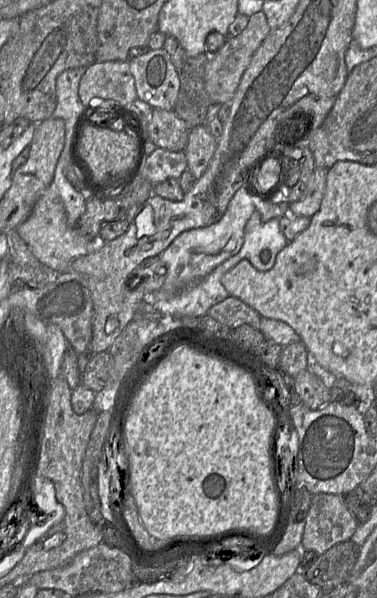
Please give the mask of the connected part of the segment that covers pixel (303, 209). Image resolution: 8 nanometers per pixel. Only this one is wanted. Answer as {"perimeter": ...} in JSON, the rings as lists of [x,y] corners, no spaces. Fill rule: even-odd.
{"perimeter":[[[315,165],[313,177],[309,180],[301,199],[289,204],[289,215],[312,217],[318,212],[326,187],[327,174],[328,169]]]}

